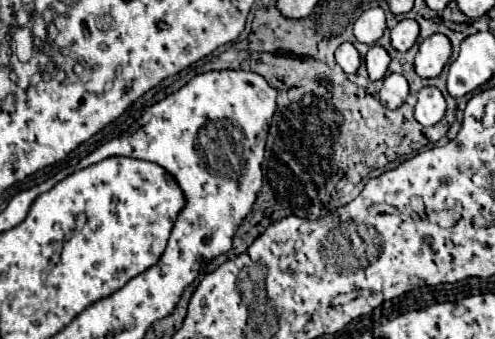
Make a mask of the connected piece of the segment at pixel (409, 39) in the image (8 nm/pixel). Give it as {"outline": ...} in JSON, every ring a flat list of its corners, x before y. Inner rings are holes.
{"outline":[[400,20,394,28,392,28,392,32,390,32,390,36,392,36,392,46,398,50,398,52,406,52,406,50,410,50,412,46,414,46,414,42,416,42,416,38,418,38,418,24,416,24,416,20]]}

